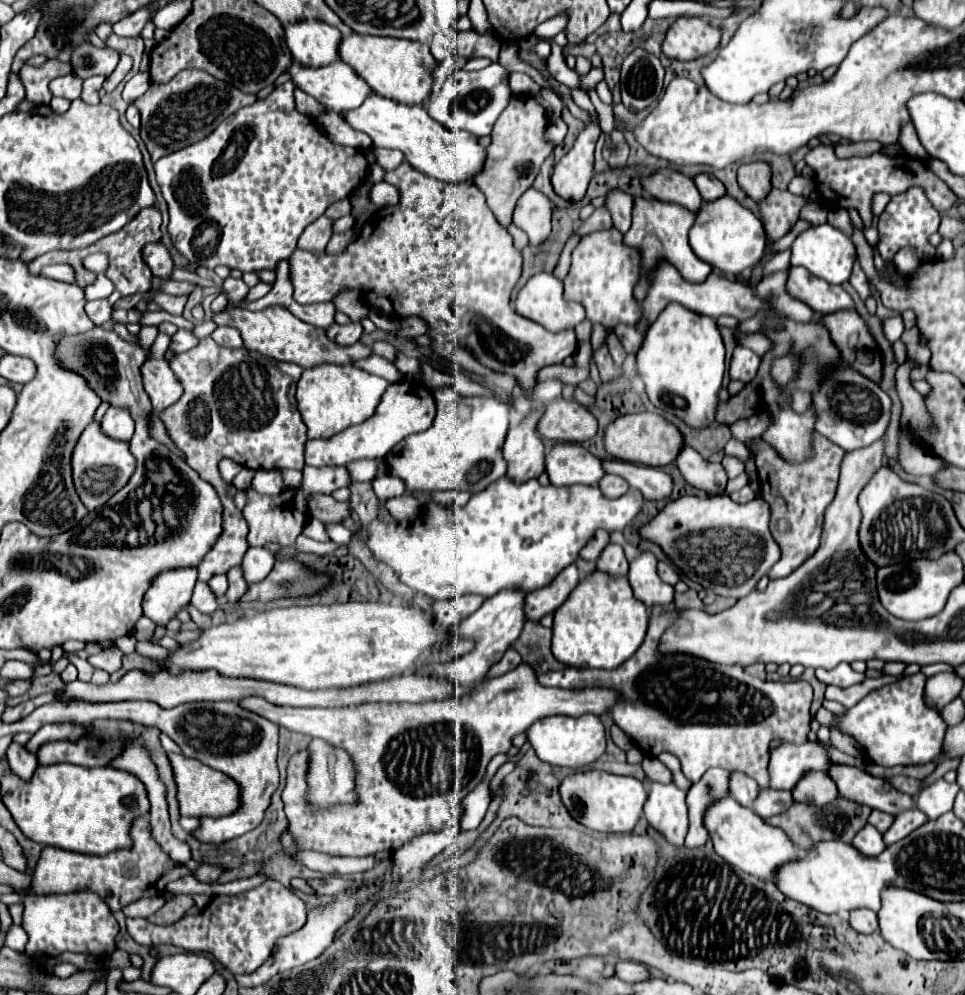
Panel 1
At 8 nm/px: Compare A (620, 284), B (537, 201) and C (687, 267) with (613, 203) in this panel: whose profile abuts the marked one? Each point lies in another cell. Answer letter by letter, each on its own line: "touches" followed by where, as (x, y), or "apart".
A: touches (618, 230)
B: apart
C: touches (631, 216)

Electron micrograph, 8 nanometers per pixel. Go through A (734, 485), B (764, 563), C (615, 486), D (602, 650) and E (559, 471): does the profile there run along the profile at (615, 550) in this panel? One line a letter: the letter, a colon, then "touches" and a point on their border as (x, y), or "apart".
A: apart
B: apart
C: apart
D: touches (610, 575)
E: apart

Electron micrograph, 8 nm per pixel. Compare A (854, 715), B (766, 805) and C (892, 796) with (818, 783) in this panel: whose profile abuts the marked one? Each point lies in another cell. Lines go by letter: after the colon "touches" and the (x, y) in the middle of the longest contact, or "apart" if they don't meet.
A: apart
B: touches (793, 796)
C: touches (835, 783)

